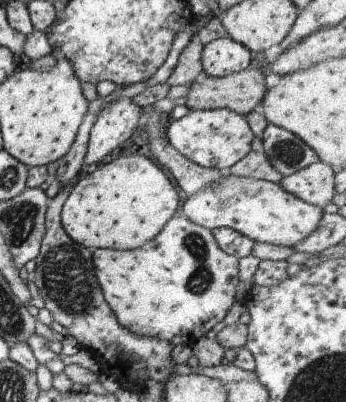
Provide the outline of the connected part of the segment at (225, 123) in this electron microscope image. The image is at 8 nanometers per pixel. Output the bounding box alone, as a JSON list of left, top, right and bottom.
[168,109,255,172]

